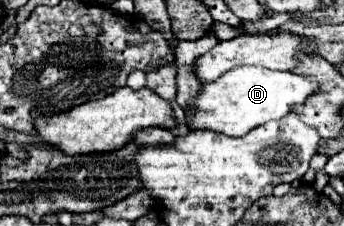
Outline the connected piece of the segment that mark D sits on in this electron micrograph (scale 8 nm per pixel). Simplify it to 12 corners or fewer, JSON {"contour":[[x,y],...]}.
{"contour":[[234,67],[200,87],[186,125],[242,137],[318,83]]}

